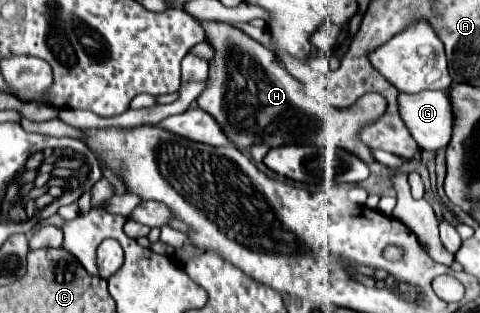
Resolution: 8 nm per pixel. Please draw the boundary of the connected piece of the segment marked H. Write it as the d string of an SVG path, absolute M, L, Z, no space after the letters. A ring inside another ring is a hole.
M198 21L198 23L202 23L202 29L206 31L206 41L214 47L214 57L208 61L210 83L206 85L206 91L202 91L198 105L200 109L204 109L216 119L216 123L222 127L222 131L234 143L234 147L238 145L240 151L244 151L258 143L266 143L268 147L280 147L282 143L284 145L314 143L318 147L334 145L334 147L346 147L346 151L354 151L354 155L358 155L368 165L374 163L370 147L366 147L364 143L358 143L358 131L366 123L372 123L374 119L382 117L382 113L386 111L386 99L382 95L366 93L362 95L362 99L358 99L354 107L346 107L342 111L338 111L336 107L324 107L322 111L320 105L302 91L302 85L286 71L286 67L278 61L278 57L268 47L260 45L258 41L254 41L252 37L248 37L244 31L240 31L234 25L220 23L220 21ZM272 133L276 133L276 141L270 141Z

